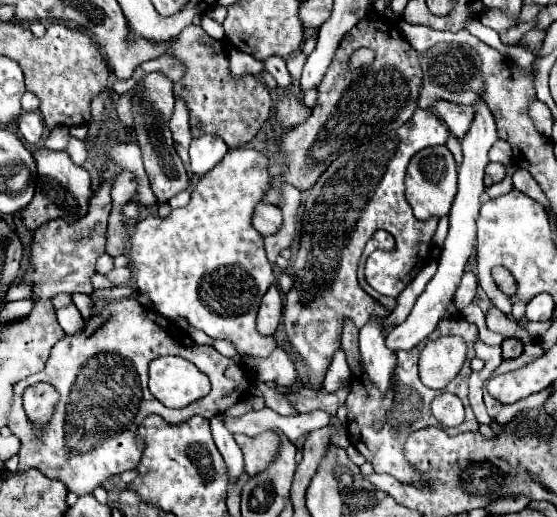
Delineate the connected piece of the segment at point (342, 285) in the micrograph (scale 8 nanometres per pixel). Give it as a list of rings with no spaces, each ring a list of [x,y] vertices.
[[[417,109],[413,119],[409,119],[409,123],[405,123],[403,127],[393,129],[353,151],[339,155],[327,167],[327,171],[317,179],[313,189],[307,191],[307,197],[303,203],[303,217],[301,217],[303,233],[299,239],[299,251],[291,259],[291,269],[295,273],[293,289],[285,295],[283,317],[285,317],[285,333],[289,337],[289,343],[303,357],[303,361],[307,365],[309,389],[313,389],[313,391],[321,389],[325,373],[331,365],[331,357],[335,355],[337,349],[341,349],[341,331],[343,331],[341,323],[345,323],[345,319],[351,319],[355,323],[355,327],[361,329],[367,321],[377,317],[377,315],[365,315],[367,307],[363,307],[365,305],[363,289],[357,283],[357,263],[359,263],[365,243],[371,239],[375,229],[387,229],[395,237],[396,243],[393,251],[371,253],[365,263],[365,279],[381,295],[397,297],[417,275],[419,269],[414,268],[423,267],[427,259],[431,259],[429,255],[431,255],[431,247],[435,247],[433,235],[435,235],[439,217],[419,221],[413,215],[411,205],[405,201],[405,195],[403,195],[403,191],[405,191],[403,177],[405,177],[407,163],[411,161],[411,157],[417,151],[431,147],[431,145],[445,145],[447,137],[449,137],[449,129],[431,109]]]

